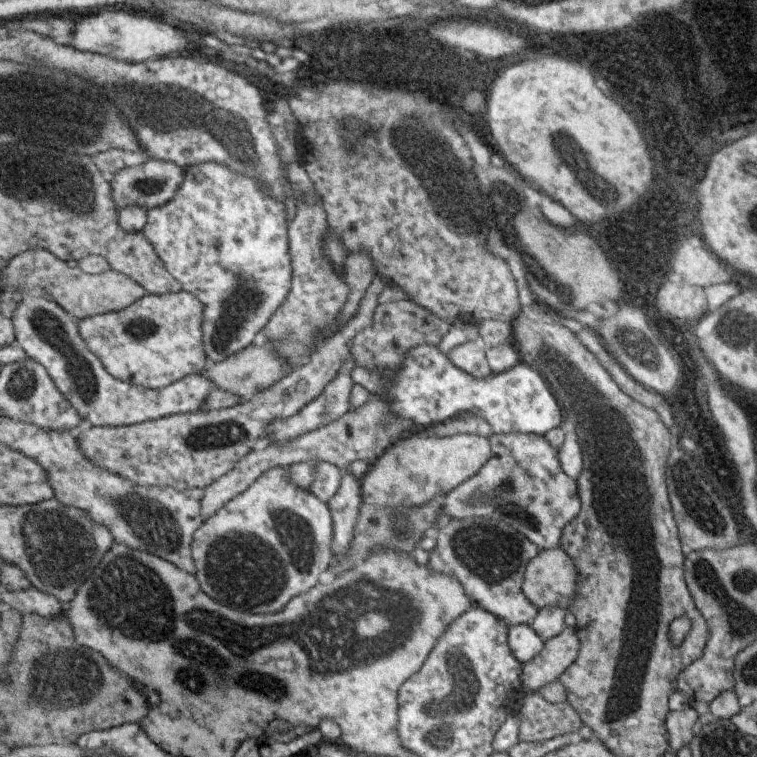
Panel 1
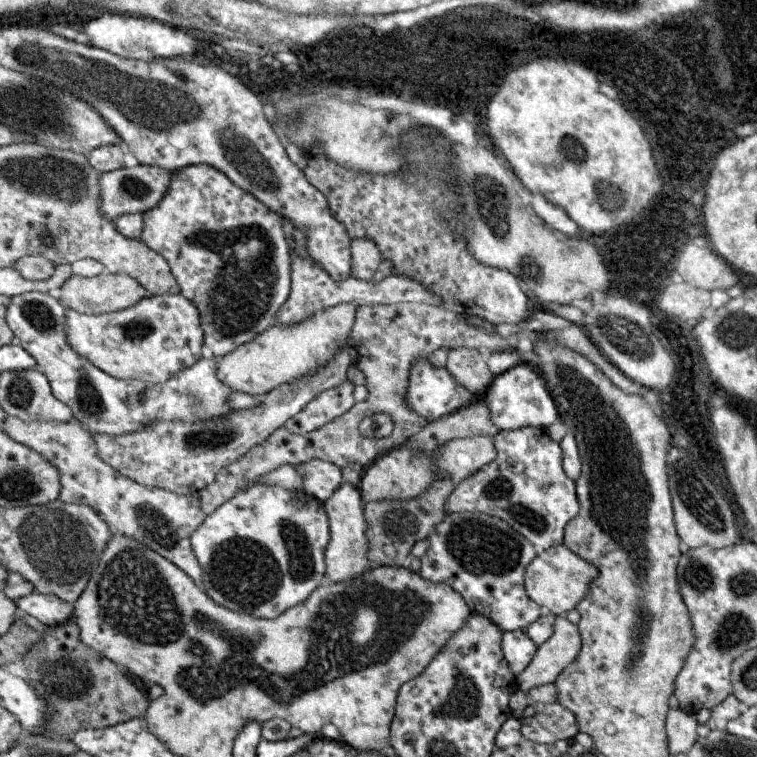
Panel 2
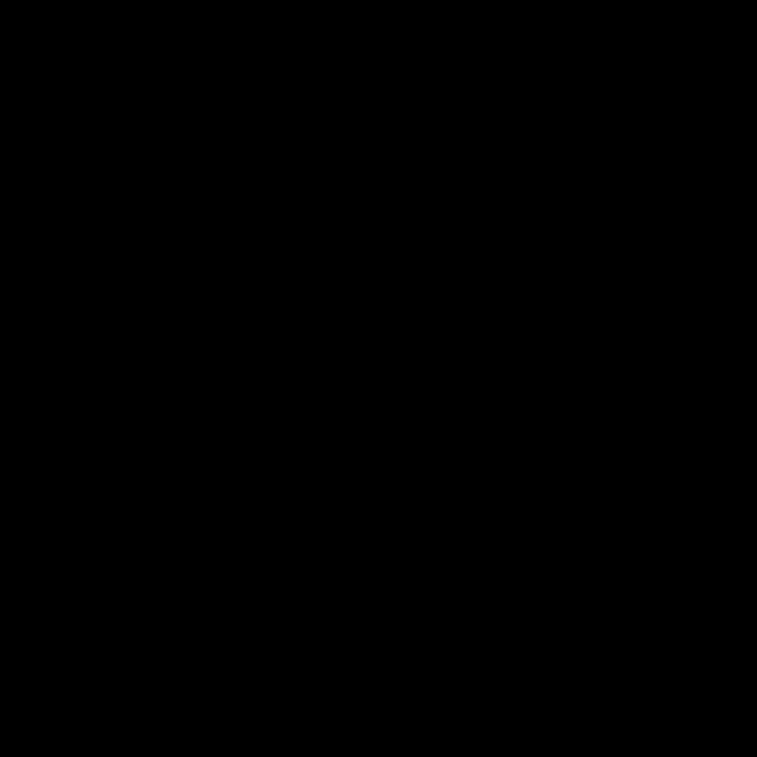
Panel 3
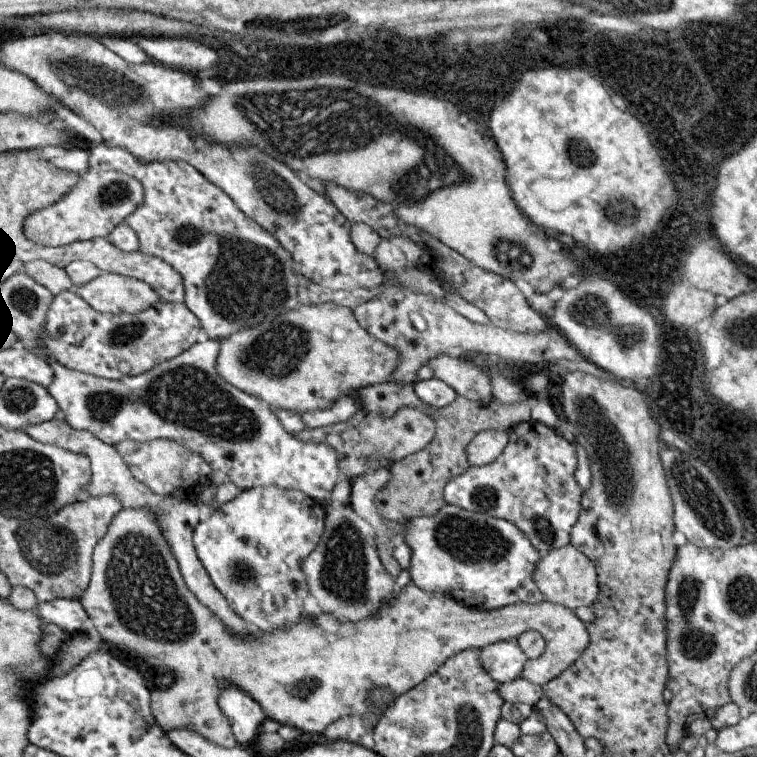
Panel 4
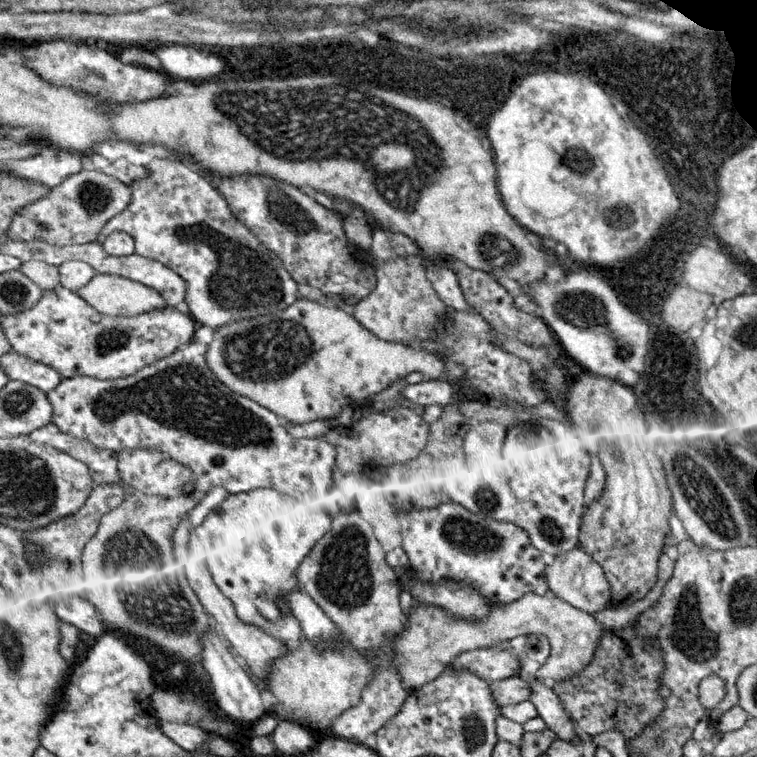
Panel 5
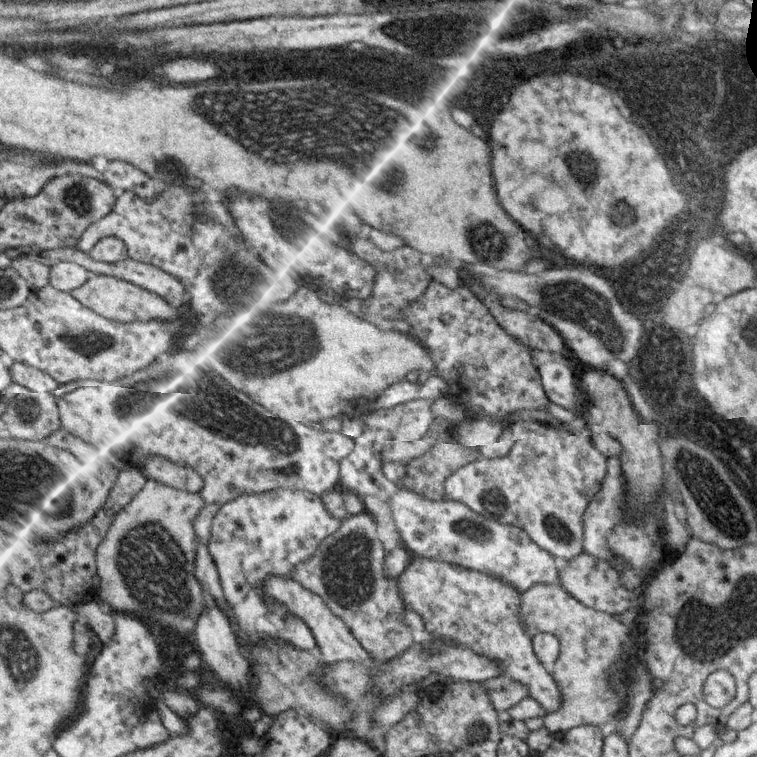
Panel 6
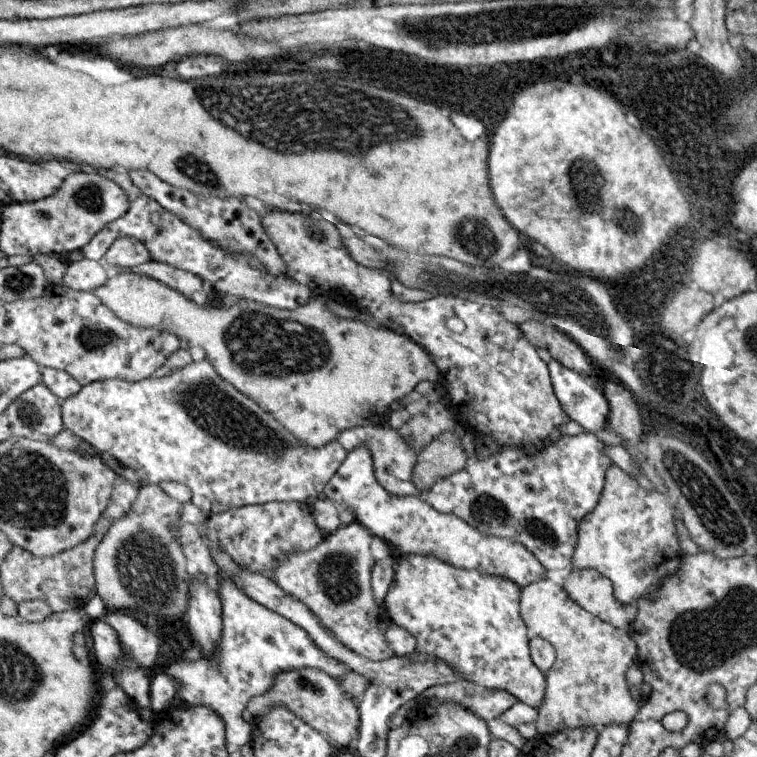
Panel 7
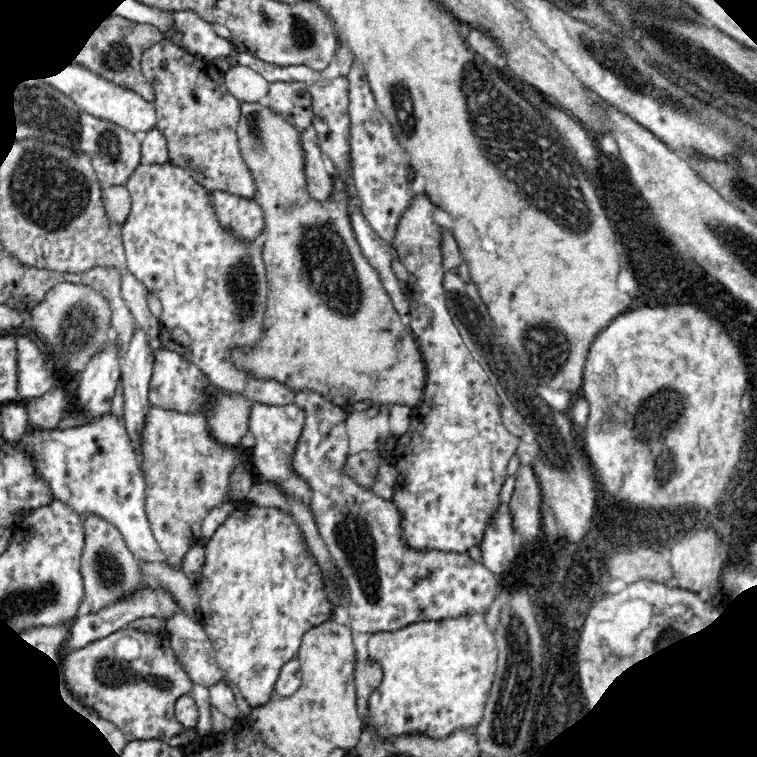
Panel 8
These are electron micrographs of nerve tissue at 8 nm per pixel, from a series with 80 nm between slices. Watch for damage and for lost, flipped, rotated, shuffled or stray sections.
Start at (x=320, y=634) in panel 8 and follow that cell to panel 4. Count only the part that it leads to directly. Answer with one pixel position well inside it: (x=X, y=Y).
(x=306, y=675)

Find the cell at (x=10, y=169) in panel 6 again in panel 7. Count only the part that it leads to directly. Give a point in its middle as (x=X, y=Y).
(x=6, y=180)

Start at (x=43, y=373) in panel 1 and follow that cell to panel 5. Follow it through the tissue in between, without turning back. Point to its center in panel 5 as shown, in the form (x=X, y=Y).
(x=22, y=409)

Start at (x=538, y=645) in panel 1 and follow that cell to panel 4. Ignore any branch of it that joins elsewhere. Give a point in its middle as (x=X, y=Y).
(x=504, y=662)

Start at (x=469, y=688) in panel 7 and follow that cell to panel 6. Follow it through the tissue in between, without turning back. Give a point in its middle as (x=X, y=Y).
(x=503, y=693)

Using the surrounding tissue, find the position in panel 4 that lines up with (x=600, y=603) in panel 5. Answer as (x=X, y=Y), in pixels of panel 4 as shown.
(x=596, y=604)

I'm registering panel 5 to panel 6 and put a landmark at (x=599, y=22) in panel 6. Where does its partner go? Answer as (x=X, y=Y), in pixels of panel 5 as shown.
(x=600, y=27)

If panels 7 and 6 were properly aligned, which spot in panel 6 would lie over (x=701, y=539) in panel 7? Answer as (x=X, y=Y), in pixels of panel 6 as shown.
(x=706, y=533)

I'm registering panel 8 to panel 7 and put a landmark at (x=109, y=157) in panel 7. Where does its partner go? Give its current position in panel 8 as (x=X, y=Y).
(x=352, y=23)

